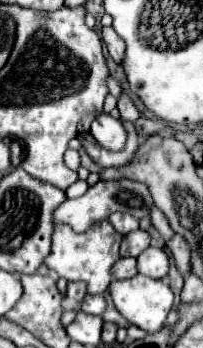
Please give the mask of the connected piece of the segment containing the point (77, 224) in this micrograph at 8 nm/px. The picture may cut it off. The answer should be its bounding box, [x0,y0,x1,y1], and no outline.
[53,181,151,233]

